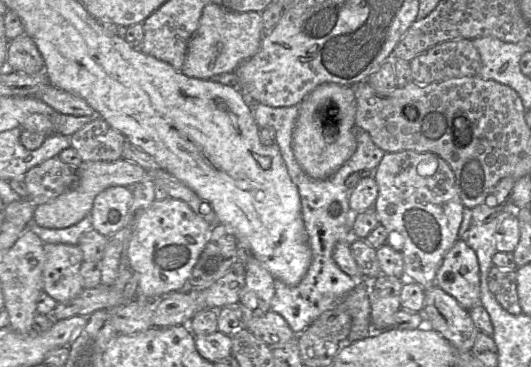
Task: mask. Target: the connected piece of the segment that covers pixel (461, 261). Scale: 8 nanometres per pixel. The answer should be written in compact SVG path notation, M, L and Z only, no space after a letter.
M458 239L446 253L435 280L467 311L482 306L477 255L463 239Z

